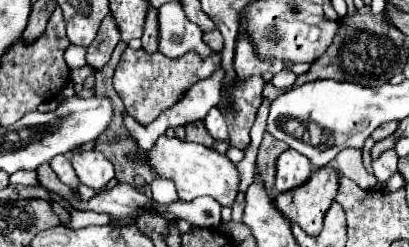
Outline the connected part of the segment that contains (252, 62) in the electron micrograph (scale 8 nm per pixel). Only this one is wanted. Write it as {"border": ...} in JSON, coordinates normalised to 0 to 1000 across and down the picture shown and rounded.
{"border":[[[584,138],[579,186],[575,186],[575,291],[589,324],[604,324],[614,308],[638,308],[648,291],[677,300],[697,275],[702,259],[687,243],[663,243],[663,251],[638,251],[619,219],[619,186],[599,138]]]}

